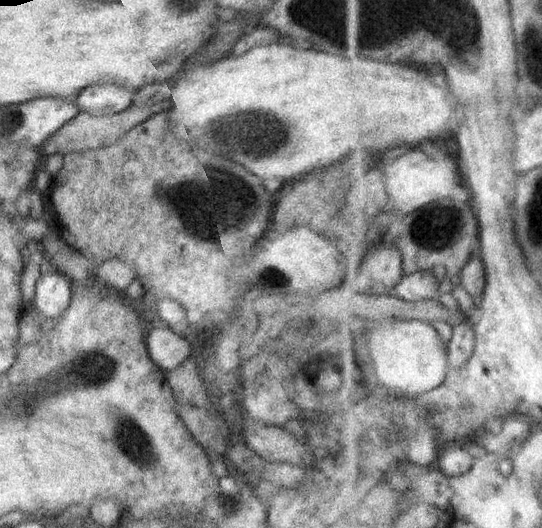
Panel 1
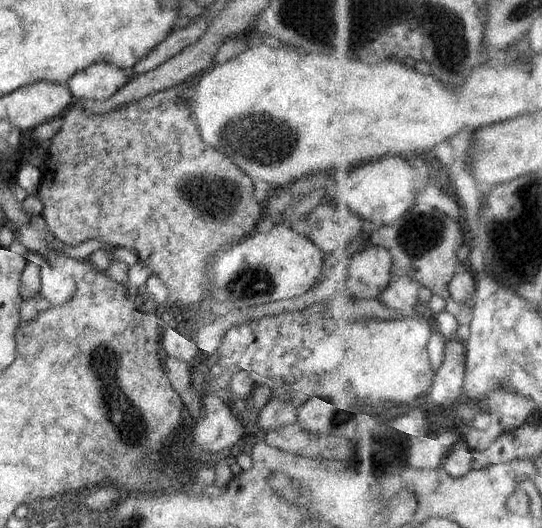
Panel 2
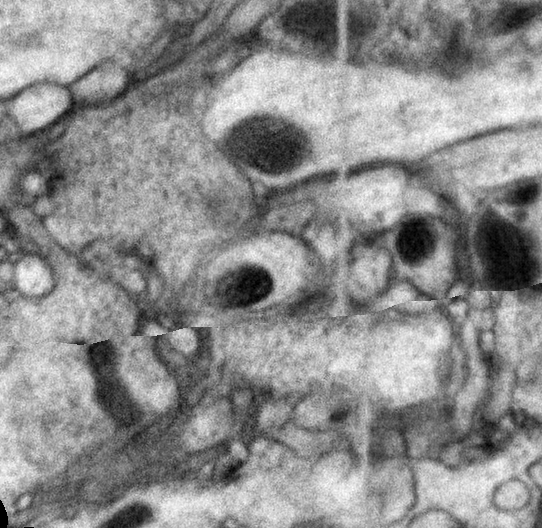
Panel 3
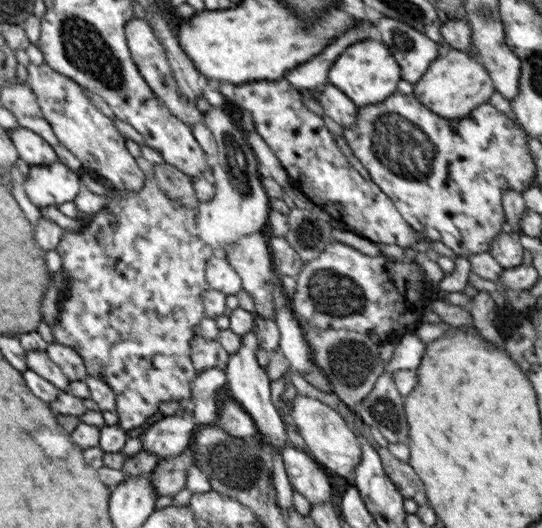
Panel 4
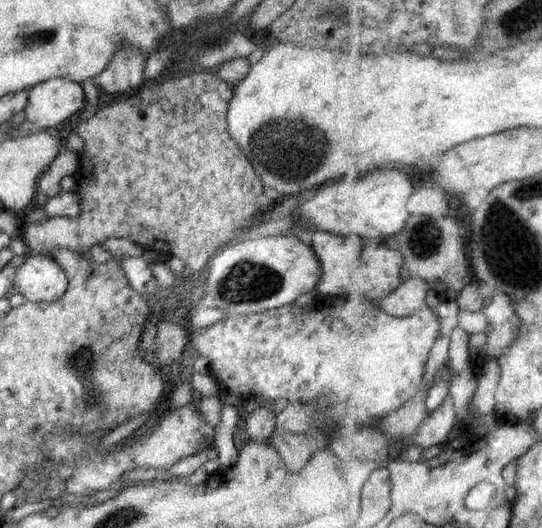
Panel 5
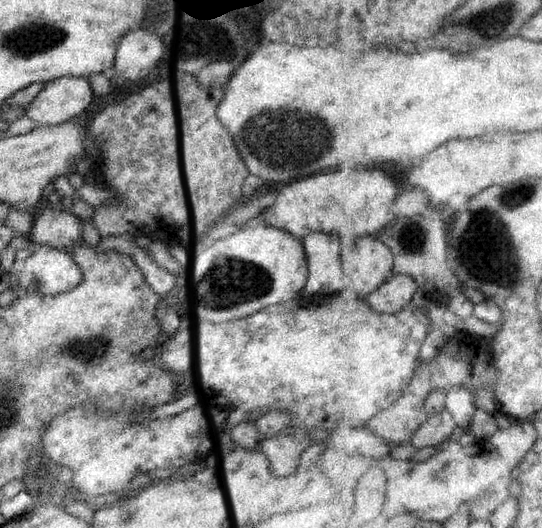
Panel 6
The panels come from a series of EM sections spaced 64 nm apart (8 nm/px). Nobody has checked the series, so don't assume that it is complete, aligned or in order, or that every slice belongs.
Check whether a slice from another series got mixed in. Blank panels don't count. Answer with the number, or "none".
4

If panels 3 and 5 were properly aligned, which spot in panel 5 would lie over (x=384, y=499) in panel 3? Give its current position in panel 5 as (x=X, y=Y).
(x=365, y=504)

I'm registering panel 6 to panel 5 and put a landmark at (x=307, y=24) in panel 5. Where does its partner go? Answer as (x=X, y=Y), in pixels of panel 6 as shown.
(x=298, y=26)

